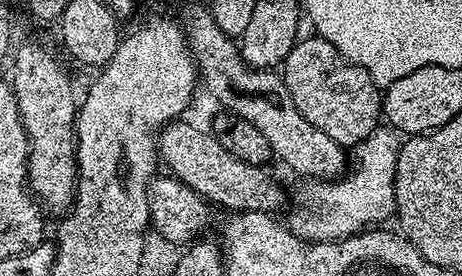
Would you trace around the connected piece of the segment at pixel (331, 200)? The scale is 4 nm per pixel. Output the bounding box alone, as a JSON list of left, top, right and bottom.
[287,127,399,242]

